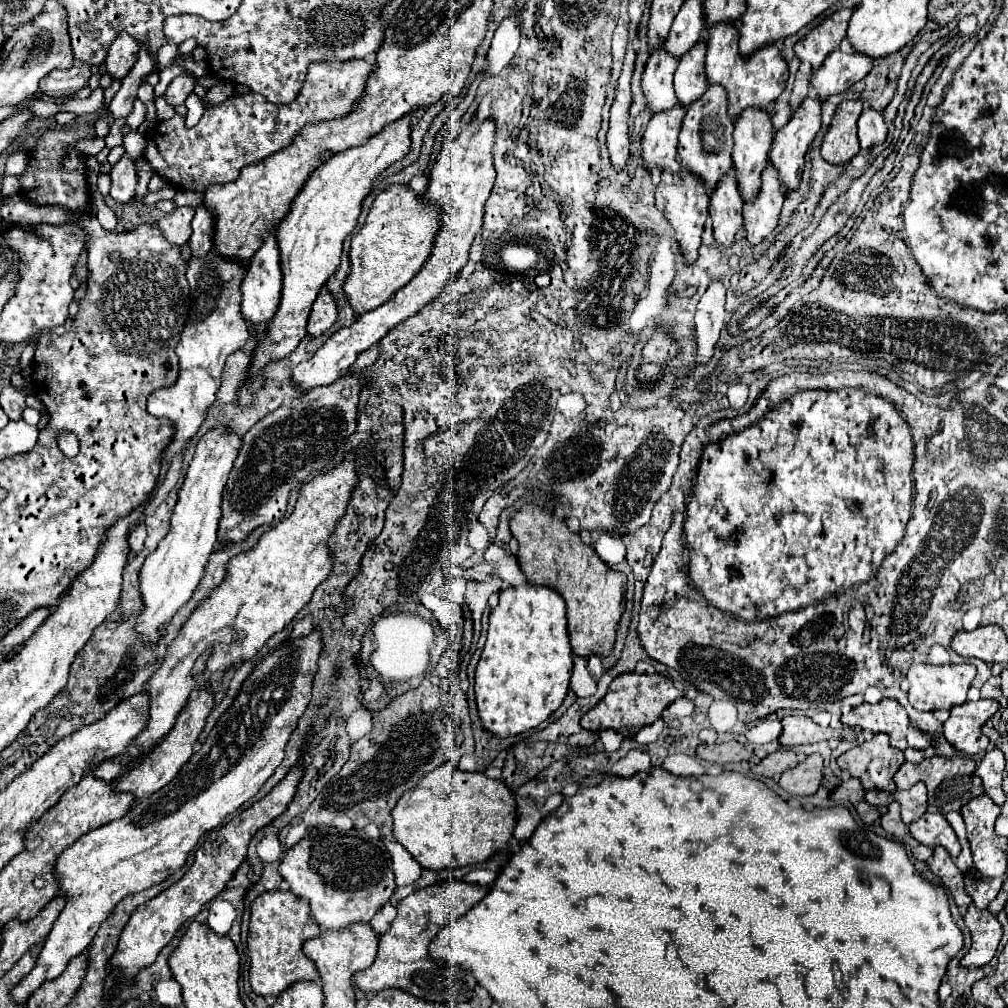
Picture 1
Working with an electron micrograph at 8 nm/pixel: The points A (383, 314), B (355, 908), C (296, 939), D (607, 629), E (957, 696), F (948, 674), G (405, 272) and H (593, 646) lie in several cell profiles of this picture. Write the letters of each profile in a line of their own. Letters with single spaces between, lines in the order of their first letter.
A
B
C
D H
E F
G

